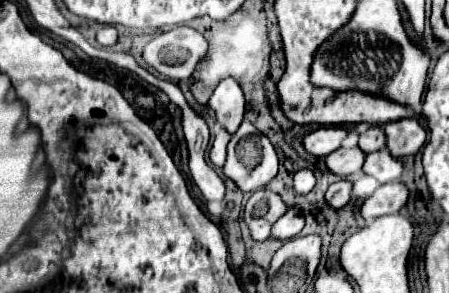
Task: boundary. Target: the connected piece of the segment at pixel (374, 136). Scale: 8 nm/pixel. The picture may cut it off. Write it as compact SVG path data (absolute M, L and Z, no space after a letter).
M371 127L367 129L365 133L359 135L359 147L365 151L365 153L373 153L373 151L379 151L387 145L387 137L385 137L385 131L383 127Z

